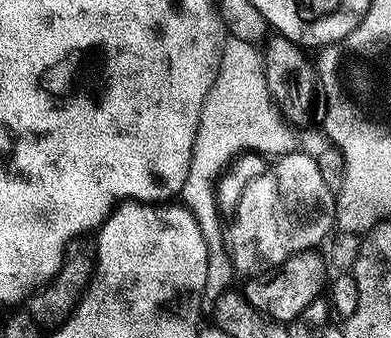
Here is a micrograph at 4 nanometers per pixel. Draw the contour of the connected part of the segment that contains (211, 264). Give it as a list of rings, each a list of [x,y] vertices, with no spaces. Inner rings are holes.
[[[230,37],[222,46],[222,58],[220,67],[216,71],[216,83],[212,83],[212,91],[204,99],[204,107],[200,111],[200,123],[194,140],[196,159],[188,167],[188,179],[184,179],[184,187],[180,194],[181,204],[196,219],[200,227],[200,235],[204,235],[208,247],[208,279],[206,280],[206,292],[204,294],[207,302],[213,303],[221,293],[227,292],[230,280],[236,277],[234,264],[230,258],[230,252],[226,250],[226,239],[224,236],[224,221],[218,218],[218,201],[214,198],[214,184],[222,173],[222,168],[233,159],[237,153],[246,153],[251,149],[254,153],[267,153],[270,159],[277,159],[285,153],[295,152],[294,145],[295,130],[291,128],[285,117],[274,102],[274,96],[268,91],[268,79],[266,78],[266,62],[259,46],[252,42],[244,42],[243,39]],[[208,143],[212,147],[220,149],[214,157],[208,159]]]

